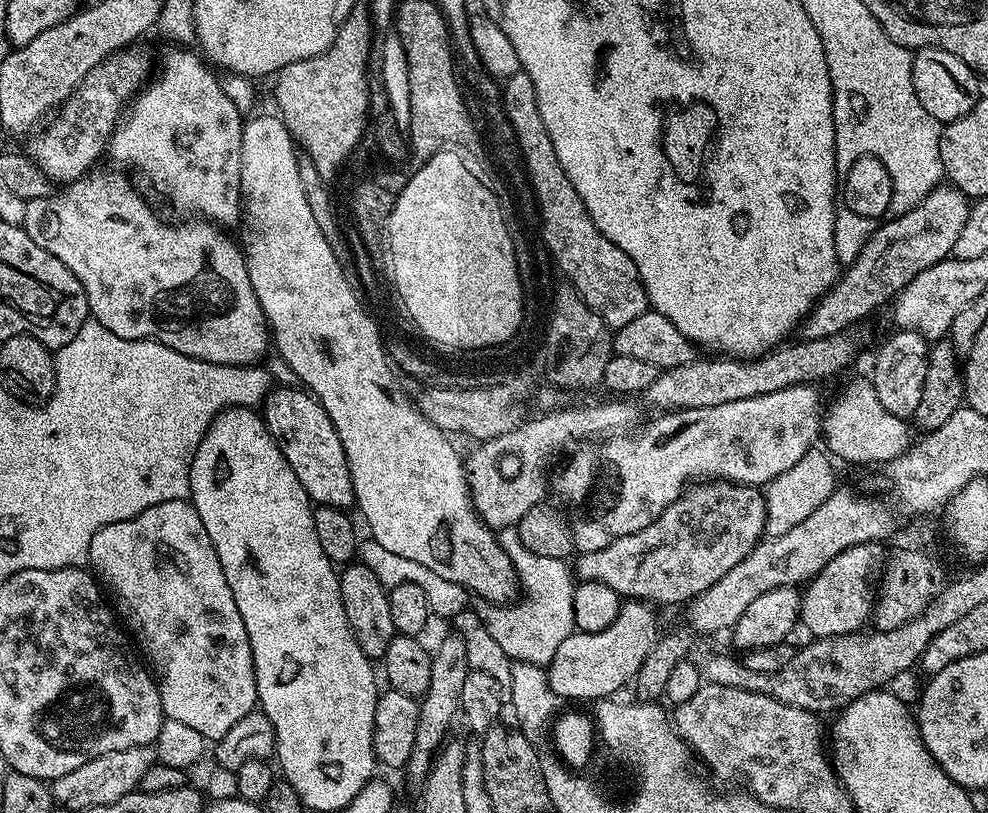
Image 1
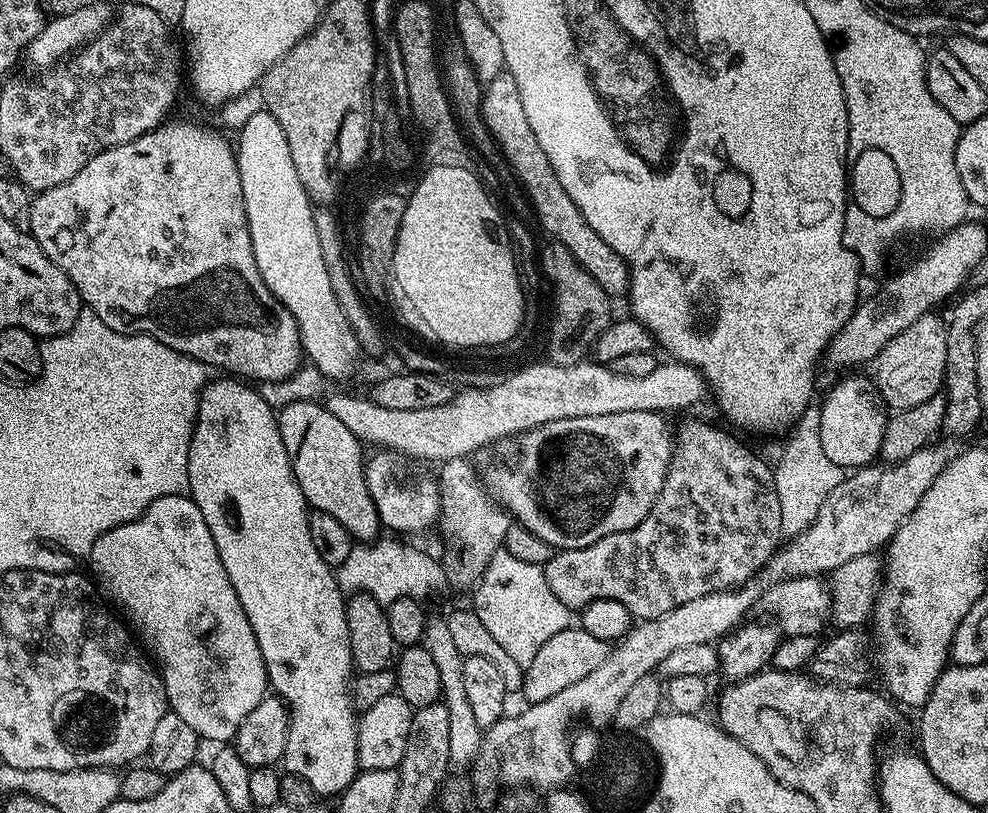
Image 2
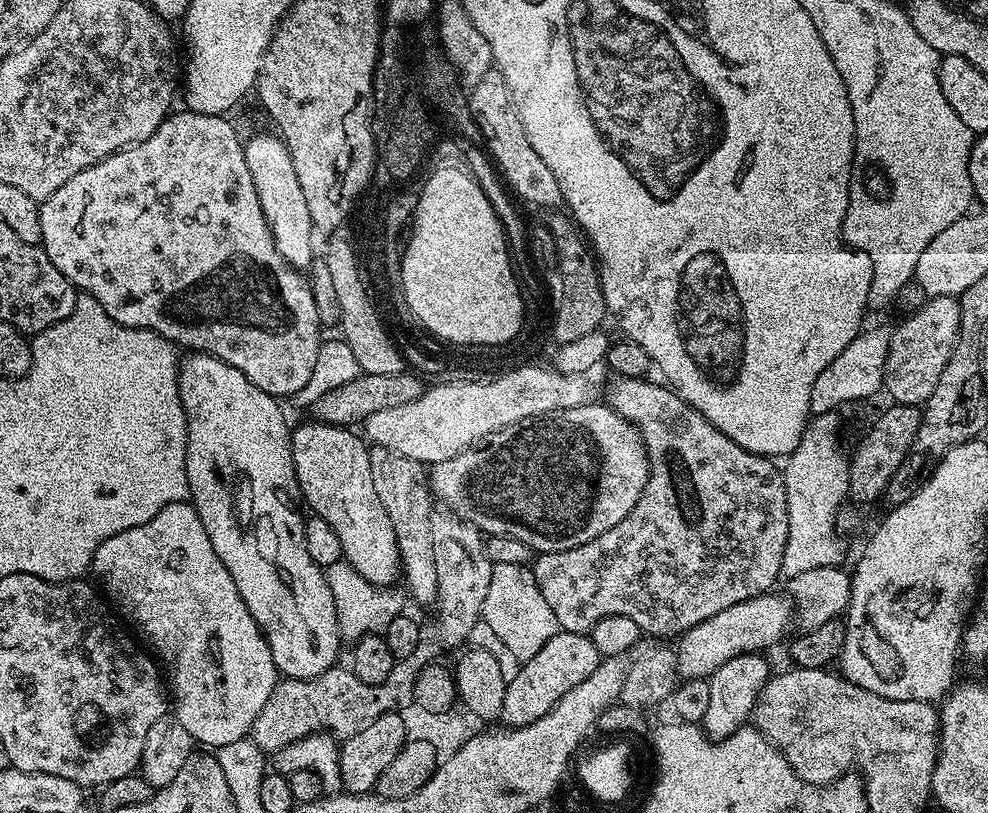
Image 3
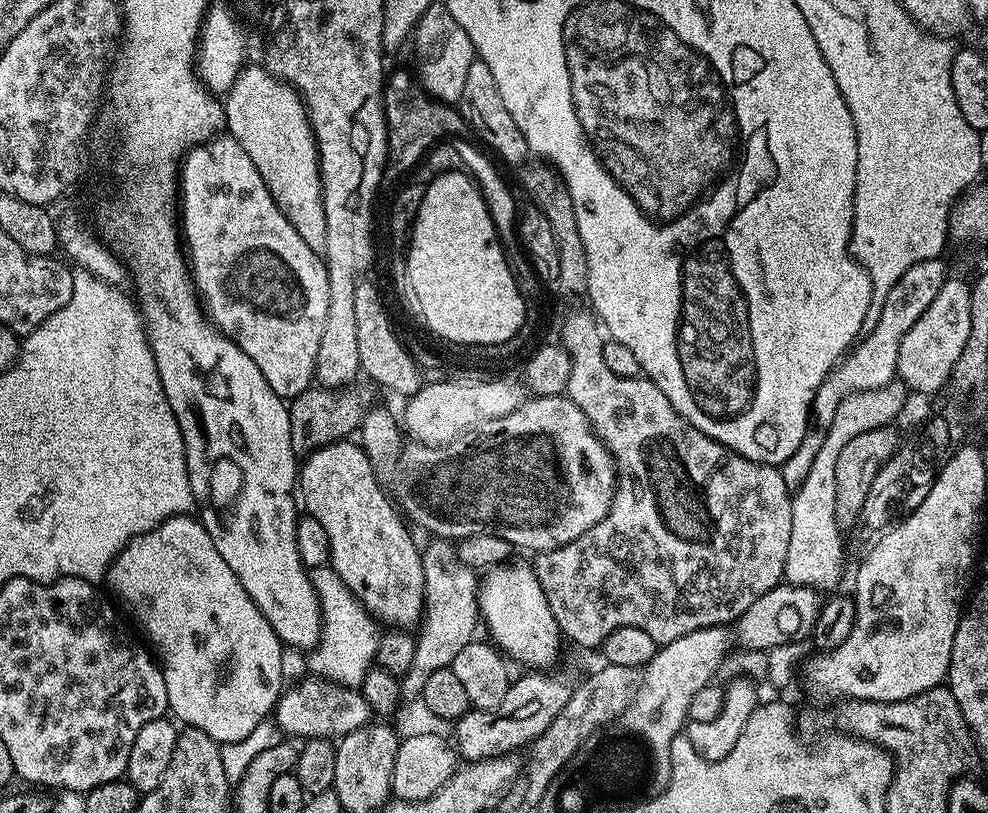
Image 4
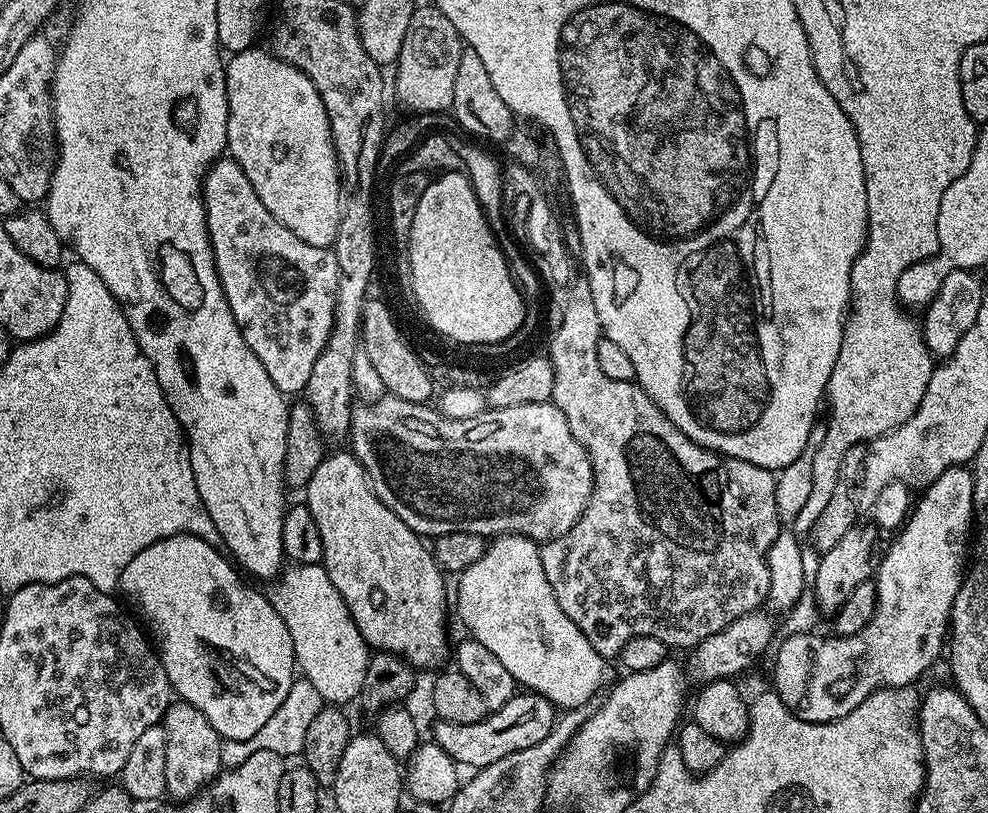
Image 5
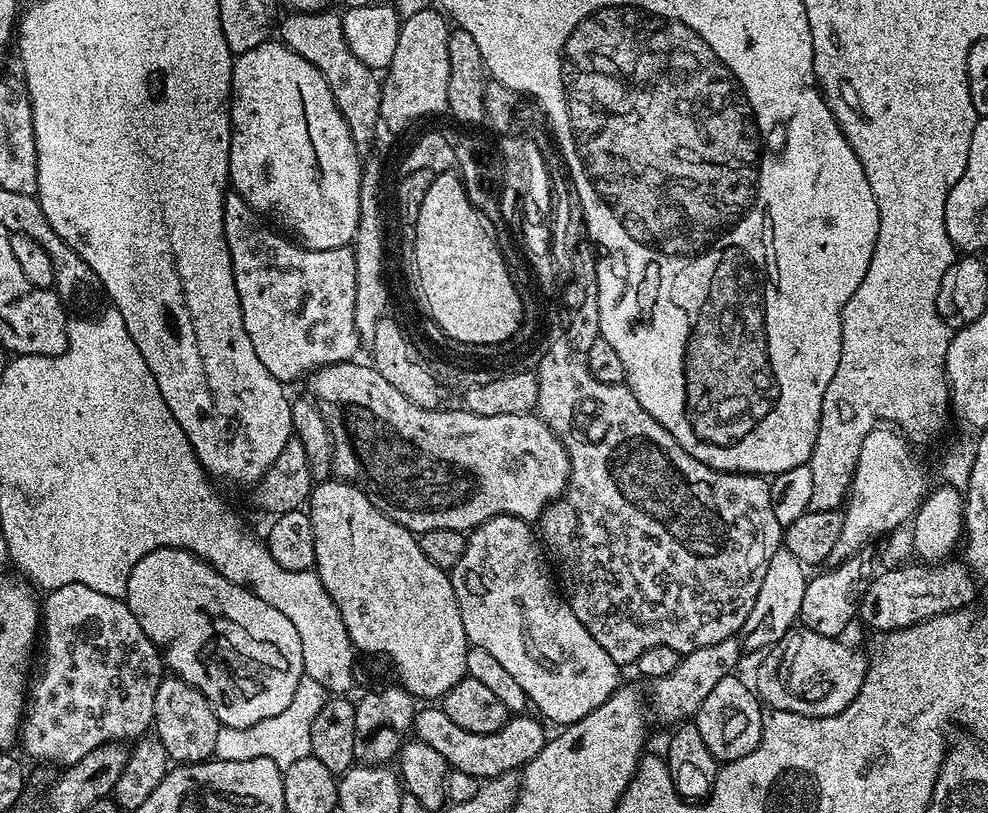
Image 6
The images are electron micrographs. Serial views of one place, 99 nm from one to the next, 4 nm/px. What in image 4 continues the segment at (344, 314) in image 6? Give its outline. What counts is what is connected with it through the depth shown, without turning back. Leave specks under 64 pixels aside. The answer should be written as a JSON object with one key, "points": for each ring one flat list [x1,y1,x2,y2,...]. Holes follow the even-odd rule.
{"points":[[217,134,204,144,198,144,184,153,182,163,178,168,178,224,182,229,182,244,186,249,186,259,190,265,190,275,200,297,201,305,207,319,223,336,230,338,253,360,258,370,262,370,262,378,270,382,270,390,274,394,291,398,302,394,302,390,313,387,316,375,316,359,318,358,318,342,322,342,322,326,326,322,326,306,330,306,330,282,328,271,324,265,321,253,315,248,306,246,306,242,289,222,283,210,276,204,262,176,250,157,234,137,229,134]]}

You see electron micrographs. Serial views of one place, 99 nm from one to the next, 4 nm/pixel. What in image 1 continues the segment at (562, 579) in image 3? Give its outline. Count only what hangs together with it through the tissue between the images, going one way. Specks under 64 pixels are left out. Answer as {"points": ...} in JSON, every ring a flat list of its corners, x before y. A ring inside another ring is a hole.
{"points":[[723,478,715,482,696,482,685,488,674,503,666,506,646,530,638,530,638,534,626,534,626,538,618,538,610,542,610,546,602,546,602,550,581,552,575,557,574,576,577,581,602,582,610,586,621,598,642,600,653,606,660,604,681,604,702,595,714,582,722,578,722,574,730,574,742,558,746,558,765,535,768,526,768,501,759,487,750,484,733,484]]}

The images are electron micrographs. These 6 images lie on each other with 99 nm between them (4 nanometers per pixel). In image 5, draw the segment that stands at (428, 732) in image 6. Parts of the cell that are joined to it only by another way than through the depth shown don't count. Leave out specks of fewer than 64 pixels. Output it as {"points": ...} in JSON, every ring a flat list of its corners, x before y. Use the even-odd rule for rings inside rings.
{"points":[[527,690,512,696,506,706,489,711,483,720,473,724,455,724,440,720,437,723,434,742,456,760,457,765,469,764,472,770,479,770,498,762,498,758,506,758,506,754,514,754,517,750,527,750,530,746,542,742,546,734,556,724,558,709,545,696]]}

